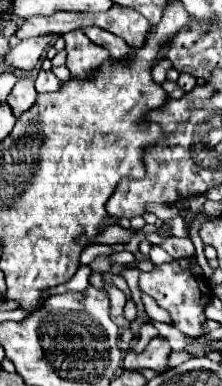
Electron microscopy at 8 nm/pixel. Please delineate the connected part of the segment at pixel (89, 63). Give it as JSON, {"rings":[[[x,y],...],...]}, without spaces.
{"rings":[[[82,30],[66,32],[62,38],[66,42],[66,52],[68,52],[66,66],[76,78],[86,78],[92,70],[102,66],[106,60],[112,60],[108,50],[94,44]]]}

